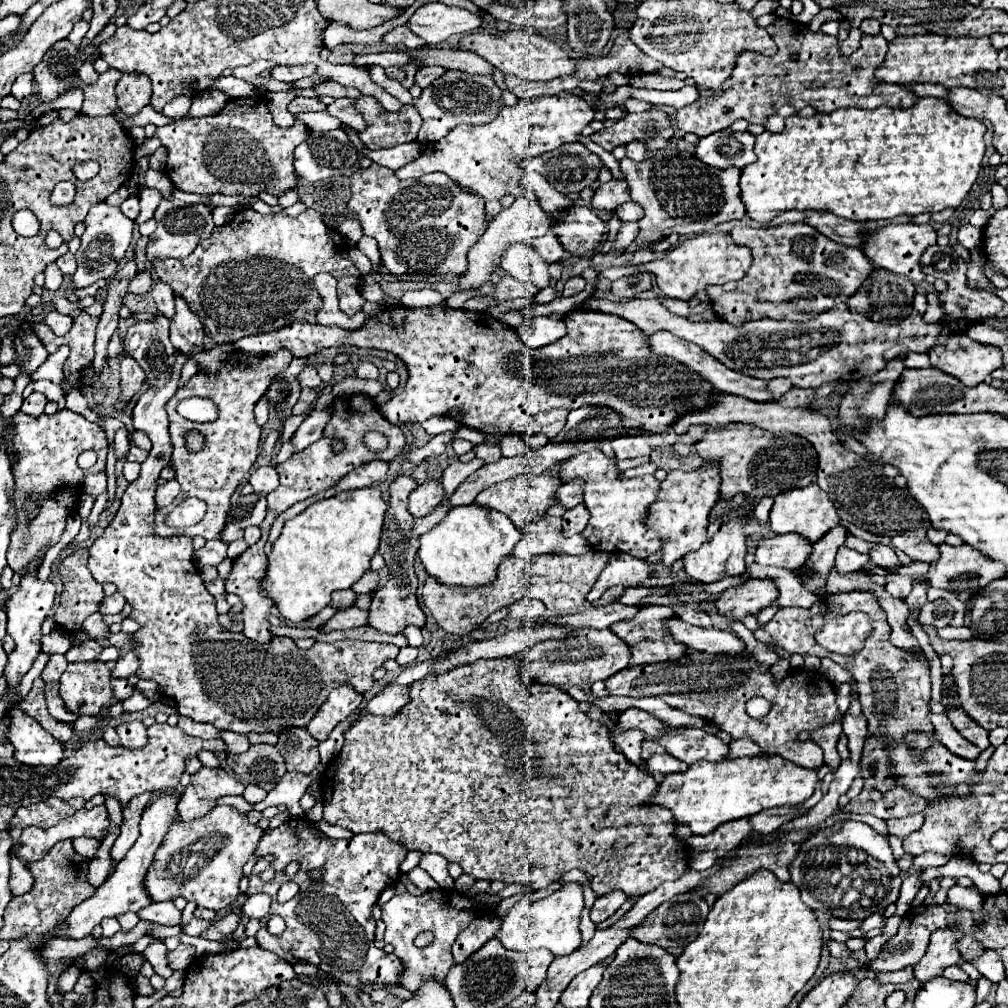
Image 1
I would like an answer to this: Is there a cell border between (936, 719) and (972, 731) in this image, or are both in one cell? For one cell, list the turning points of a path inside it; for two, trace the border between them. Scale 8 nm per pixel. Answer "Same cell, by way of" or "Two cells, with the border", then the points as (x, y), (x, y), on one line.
Two cells, with the border (947, 713), (948, 719), (959, 731), (959, 734), (982, 751)

